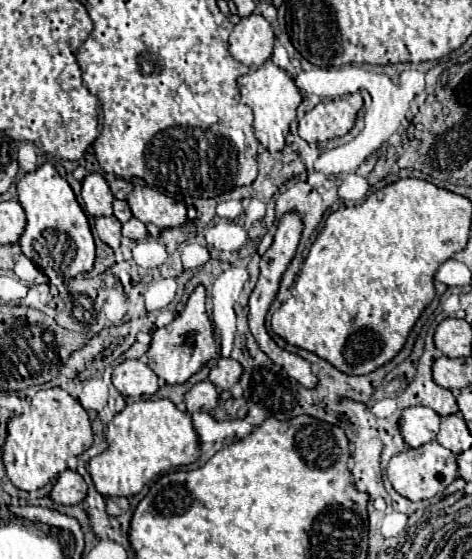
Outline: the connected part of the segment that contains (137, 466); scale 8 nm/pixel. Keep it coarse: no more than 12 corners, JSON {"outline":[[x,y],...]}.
{"outline":[[169,399],[129,403],[87,463],[103,497],[137,495],[199,459]]}

